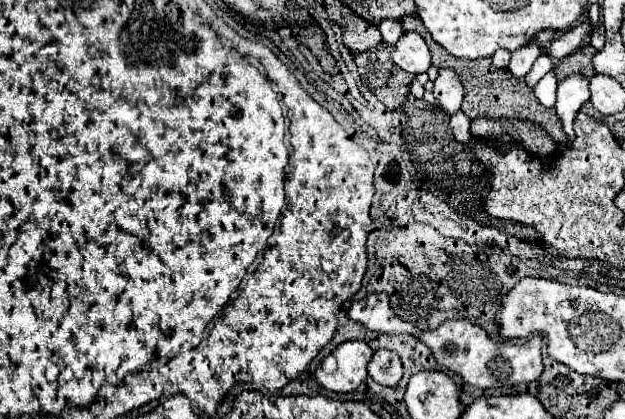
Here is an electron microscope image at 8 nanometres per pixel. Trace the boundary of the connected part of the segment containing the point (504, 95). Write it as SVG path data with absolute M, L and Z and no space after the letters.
M422 29L422 37L428 39L428 47L436 59L436 67L438 69L452 69L458 79L462 81L464 85L464 103L462 103L462 113L468 117L468 119L476 119L476 117L508 117L508 119L528 119L528 121L534 121L538 125L542 125L550 137L556 141L556 143L564 143L566 141L566 133L562 129L562 123L556 115L554 109L548 109L544 105L538 103L532 87L528 87L524 83L524 79L516 79L508 69L498 69L492 65L492 59L486 57L486 59L476 59L476 61L470 61L470 59L456 59L452 55L448 55L448 51L440 45L436 45L430 37L430 33L426 29Z

